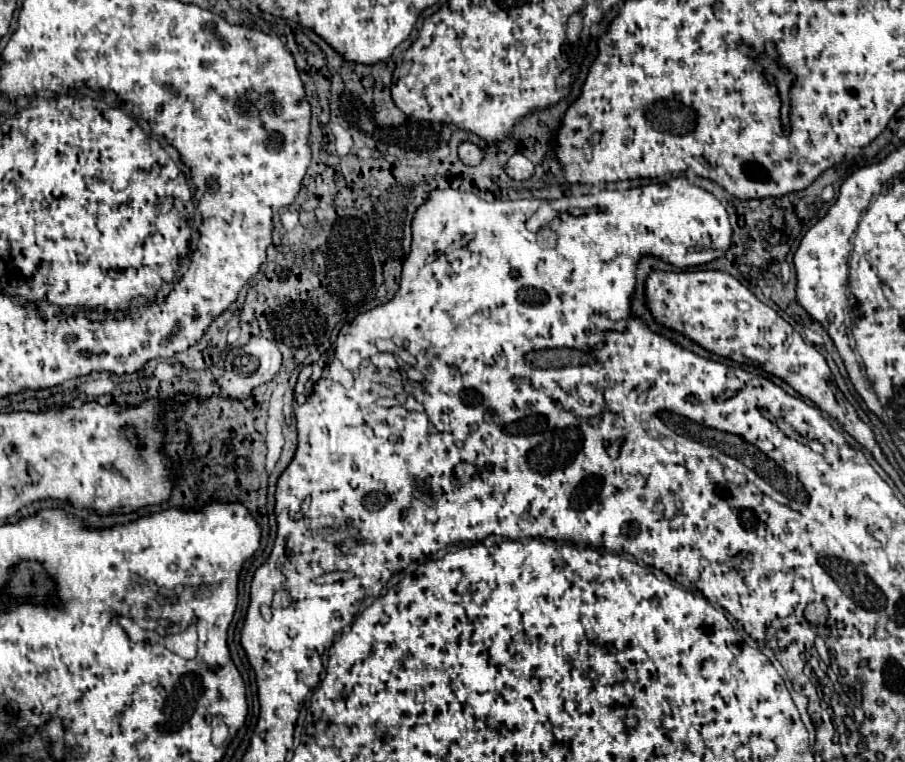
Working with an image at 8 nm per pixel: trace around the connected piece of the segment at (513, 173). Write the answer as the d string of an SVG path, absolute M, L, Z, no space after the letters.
M513 154L505 168L511 180L529 180L533 176L533 164L523 154Z

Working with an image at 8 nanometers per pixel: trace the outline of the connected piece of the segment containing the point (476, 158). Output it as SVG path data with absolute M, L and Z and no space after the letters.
M461 142L459 144L459 160L467 166L477 166L481 164L485 158L485 152L481 146L473 144L473 142Z

